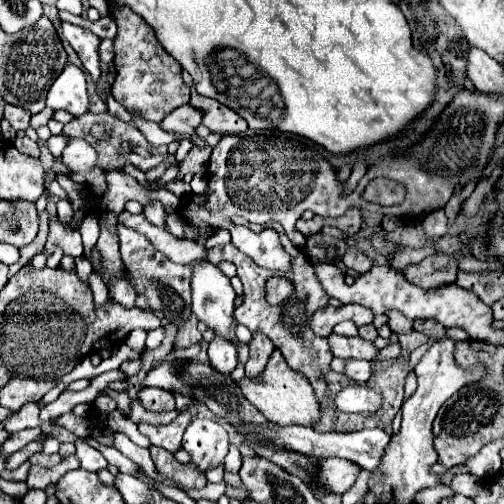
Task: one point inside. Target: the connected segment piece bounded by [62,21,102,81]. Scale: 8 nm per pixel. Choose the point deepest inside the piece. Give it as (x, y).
(84, 42)

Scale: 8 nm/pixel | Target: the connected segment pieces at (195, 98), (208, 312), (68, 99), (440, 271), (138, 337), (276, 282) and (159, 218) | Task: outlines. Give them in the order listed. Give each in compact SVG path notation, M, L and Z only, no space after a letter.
M186 81L192 89L192 99L190 103L198 109L204 109L204 119L202 123L212 131L212 133L222 133L222 135L244 135L248 131L248 123L244 119L240 119L240 115L236 115L236 111L224 107L222 103L210 99L210 97L202 97L194 91L192 81Z
M196 259L192 267L192 311L220 337L230 339L228 327L234 313L234 289L230 279L210 261Z
M66 63L64 71L48 91L46 105L54 111L64 109L74 117L82 117L88 113L88 103L84 71L72 63Z
M434 253L422 259L420 263L408 265L404 269L404 277L422 289L432 289L432 287L440 287L446 283L454 283L456 273L458 273L456 255L444 255L444 253Z
M135 329L132 331L125 340L125 343L135 350L136 352L140 353L145 348L145 340L147 337L147 332L143 329Z
M272 277L268 279L268 287L266 287L266 297L268 303L284 303L284 299L288 299L288 295L294 291L292 283L288 283L285 277Z
M154 201L152 205L144 205L144 217L146 217L152 225L156 225L156 227L168 231L168 225L166 225L168 213L166 213L166 209L162 207L160 201Z

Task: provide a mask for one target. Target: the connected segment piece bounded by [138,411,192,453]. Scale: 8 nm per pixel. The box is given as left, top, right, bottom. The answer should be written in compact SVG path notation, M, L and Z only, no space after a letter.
M182 411L172 423L168 425L150 425L150 423L138 423L138 431L142 435L146 435L152 445L162 447L166 451L176 453L180 449L180 441L182 441L182 433L188 427L188 423L192 421L192 415L188 411Z

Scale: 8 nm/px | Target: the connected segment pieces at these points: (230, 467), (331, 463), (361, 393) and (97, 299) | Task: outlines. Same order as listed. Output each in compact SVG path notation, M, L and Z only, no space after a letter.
M230 445L230 453L228 453L226 461L224 461L224 471L226 473L238 473L240 465L242 465L240 463L240 453L238 453L238 449L234 445Z
M320 459L320 471L316 481L326 491L344 493L354 485L360 471L362 469L356 467L356 463L352 463L350 459Z
M346 385L334 397L334 407L344 413L374 413L380 409L380 395L364 385Z
M94 272L89 277L89 288L92 292L94 303L101 305L108 299L108 288L104 281Z

